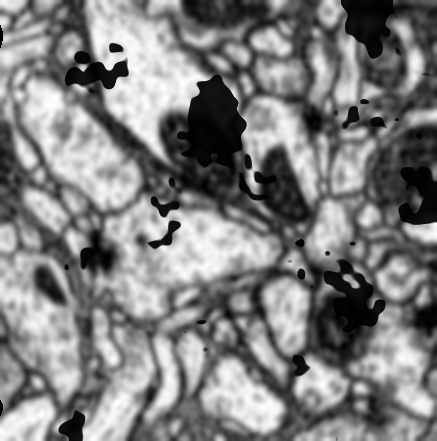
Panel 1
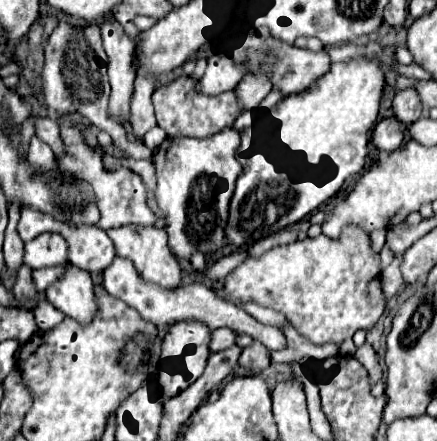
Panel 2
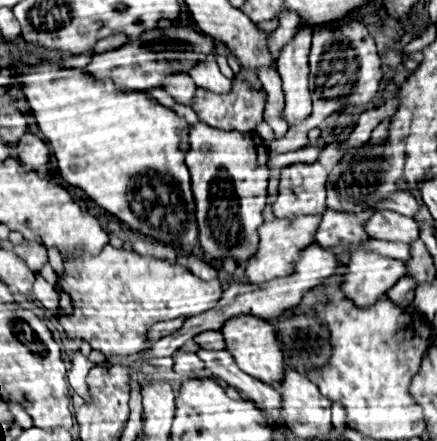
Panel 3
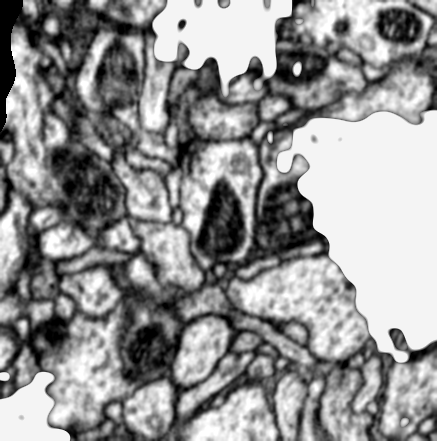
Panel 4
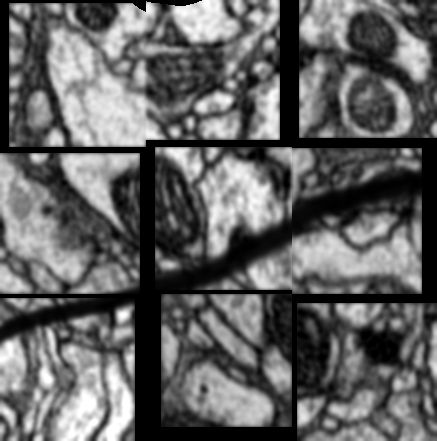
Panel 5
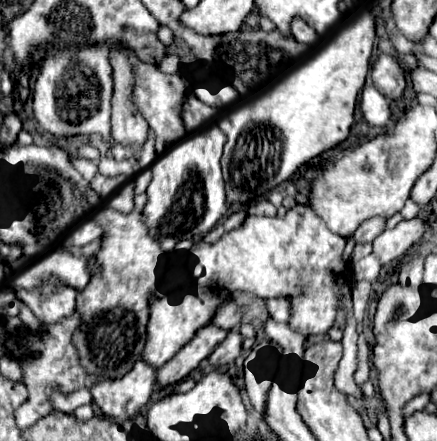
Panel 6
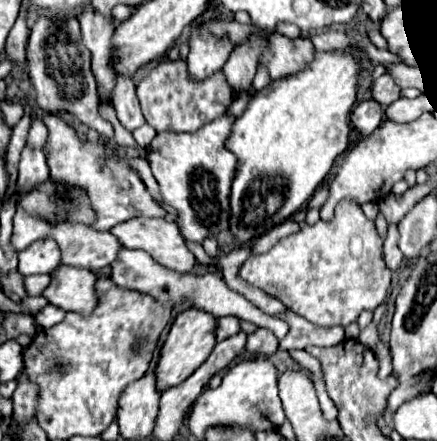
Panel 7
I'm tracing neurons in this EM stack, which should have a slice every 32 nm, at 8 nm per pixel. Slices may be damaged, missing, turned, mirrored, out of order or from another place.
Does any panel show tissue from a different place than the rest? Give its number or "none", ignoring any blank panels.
none

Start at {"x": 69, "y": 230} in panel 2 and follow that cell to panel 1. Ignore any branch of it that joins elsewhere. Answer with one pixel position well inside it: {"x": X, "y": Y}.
{"x": 371, "y": 215}

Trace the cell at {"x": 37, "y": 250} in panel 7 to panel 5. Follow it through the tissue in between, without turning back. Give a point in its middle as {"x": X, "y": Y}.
{"x": 366, "y": 228}

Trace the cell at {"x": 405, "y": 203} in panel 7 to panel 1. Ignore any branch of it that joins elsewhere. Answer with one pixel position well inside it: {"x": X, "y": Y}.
{"x": 75, "y": 205}

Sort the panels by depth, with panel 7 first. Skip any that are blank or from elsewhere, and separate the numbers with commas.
7, 2, 3, 4, 1, 6, 5

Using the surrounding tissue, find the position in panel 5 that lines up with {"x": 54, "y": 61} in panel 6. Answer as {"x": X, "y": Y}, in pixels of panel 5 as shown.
{"x": 388, "y": 74}

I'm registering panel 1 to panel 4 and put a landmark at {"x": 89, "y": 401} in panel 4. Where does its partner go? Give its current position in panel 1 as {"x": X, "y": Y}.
{"x": 384, "y": 385}

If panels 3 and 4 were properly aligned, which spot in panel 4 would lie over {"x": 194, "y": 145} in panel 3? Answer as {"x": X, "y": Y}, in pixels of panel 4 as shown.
{"x": 252, "y": 160}

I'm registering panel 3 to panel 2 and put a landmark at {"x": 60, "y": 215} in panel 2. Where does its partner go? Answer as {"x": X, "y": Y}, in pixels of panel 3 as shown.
{"x": 368, "y": 197}

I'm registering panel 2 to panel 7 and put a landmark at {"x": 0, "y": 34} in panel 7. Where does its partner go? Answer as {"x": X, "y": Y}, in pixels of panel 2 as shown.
{"x": 19, "y": 31}

